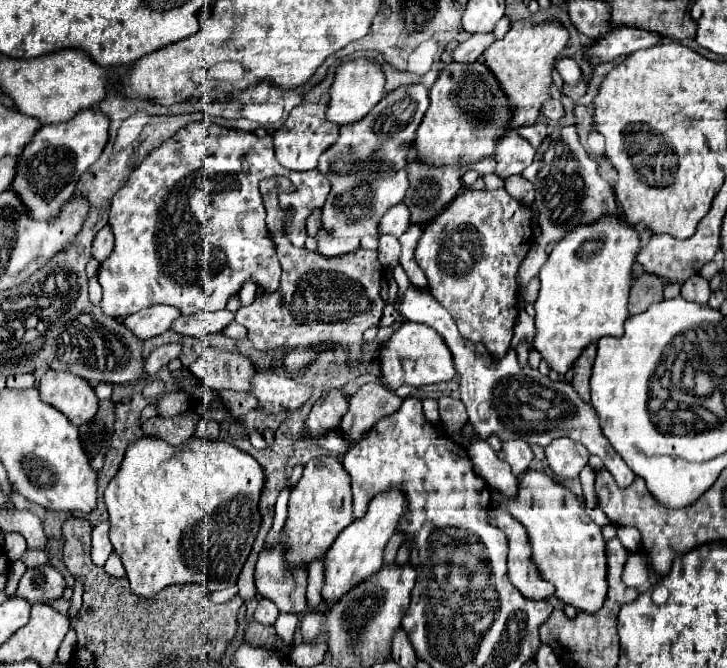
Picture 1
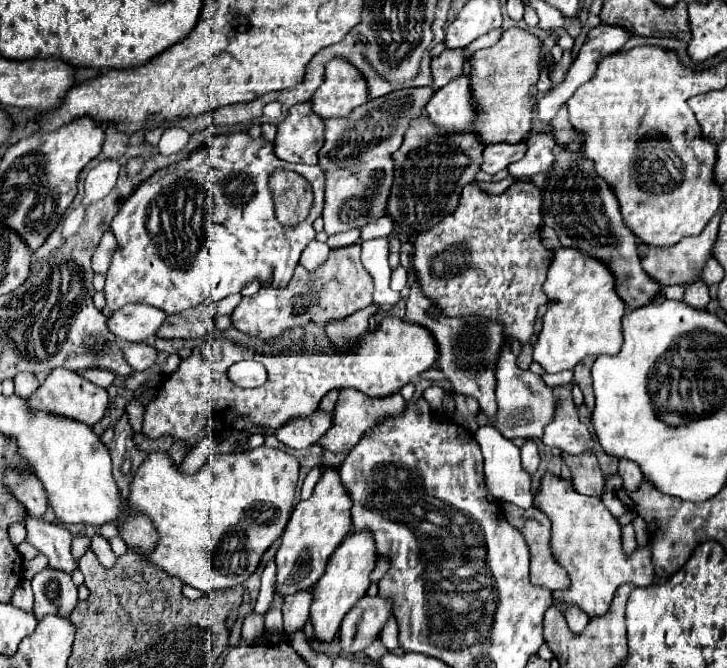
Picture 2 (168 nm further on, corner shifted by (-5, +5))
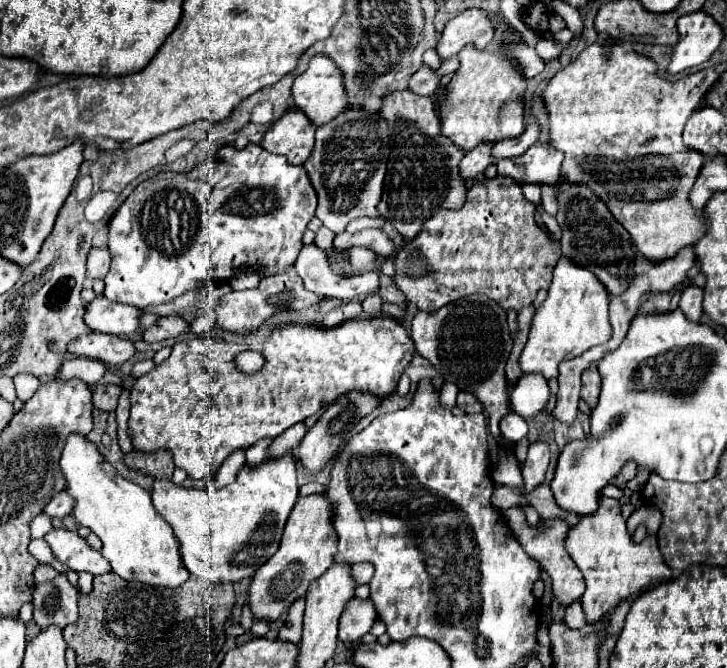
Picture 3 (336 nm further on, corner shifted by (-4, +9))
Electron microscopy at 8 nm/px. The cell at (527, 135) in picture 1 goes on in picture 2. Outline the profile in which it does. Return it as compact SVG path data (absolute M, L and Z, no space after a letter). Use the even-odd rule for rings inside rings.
M533 133L527 137L527 155L509 165L509 173L517 179L529 179L535 173L545 173L551 169L555 157L553 157L553 147L555 147L555 137L551 133Z

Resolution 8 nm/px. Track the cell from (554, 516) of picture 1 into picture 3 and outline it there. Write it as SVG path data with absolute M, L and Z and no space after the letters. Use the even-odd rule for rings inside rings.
M600 497L598 511L582 517L576 527L570 527L566 549L586 579L582 607L588 623L598 623L630 595L654 587L654 581L658 585L672 577L672 569L662 561L657 536L648 535L642 543L634 543L616 499Z

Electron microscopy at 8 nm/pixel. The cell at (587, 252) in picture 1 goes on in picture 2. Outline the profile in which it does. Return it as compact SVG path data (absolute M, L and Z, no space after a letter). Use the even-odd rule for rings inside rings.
M561 247L553 255L543 291L547 295L547 313L543 317L543 329L537 335L533 361L547 373L573 369L585 355L619 353L623 345L621 319L627 305L615 293L615 277L611 277L607 265L585 257L577 249Z

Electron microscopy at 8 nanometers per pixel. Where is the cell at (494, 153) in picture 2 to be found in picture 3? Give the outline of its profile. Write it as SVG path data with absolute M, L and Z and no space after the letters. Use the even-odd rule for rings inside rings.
M484 141L480 143L478 147L474 147L472 151L466 153L466 157L462 159L462 179L468 181L468 179L476 179L478 175L484 173L484 169L492 163L492 155L490 155L490 147L492 143L490 141Z

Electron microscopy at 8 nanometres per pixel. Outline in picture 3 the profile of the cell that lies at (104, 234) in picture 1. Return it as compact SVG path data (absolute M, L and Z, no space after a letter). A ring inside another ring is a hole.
M102 247L102 249L90 249L86 277L90 281L104 279L106 273L108 273L108 269L110 269L110 253L108 253L108 249L106 247Z

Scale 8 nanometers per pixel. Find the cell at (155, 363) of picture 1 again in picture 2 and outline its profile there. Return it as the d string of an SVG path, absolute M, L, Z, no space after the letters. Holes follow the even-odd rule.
M125 343L123 345L123 353L127 363L135 369L135 371L147 371L149 367L153 367L155 359L157 359L157 349L147 345L147 343Z

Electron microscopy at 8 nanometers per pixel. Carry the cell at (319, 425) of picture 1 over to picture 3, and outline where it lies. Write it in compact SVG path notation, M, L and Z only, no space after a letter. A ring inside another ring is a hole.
M304 423L286 429L286 433L278 435L278 437L272 441L272 445L268 447L268 457L282 457L282 455L286 455L286 453L292 453L292 451L298 447L298 443L302 441L302 437L306 435L306 431L308 431L308 429L306 429Z

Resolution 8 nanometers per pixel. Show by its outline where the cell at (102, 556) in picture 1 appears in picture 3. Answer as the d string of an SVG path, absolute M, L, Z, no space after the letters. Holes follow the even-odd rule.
M54 528L48 535L46 541L52 549L52 553L58 557L58 561L66 563L72 571L86 571L92 575L102 575L112 571L110 563L76 533L65 528Z

